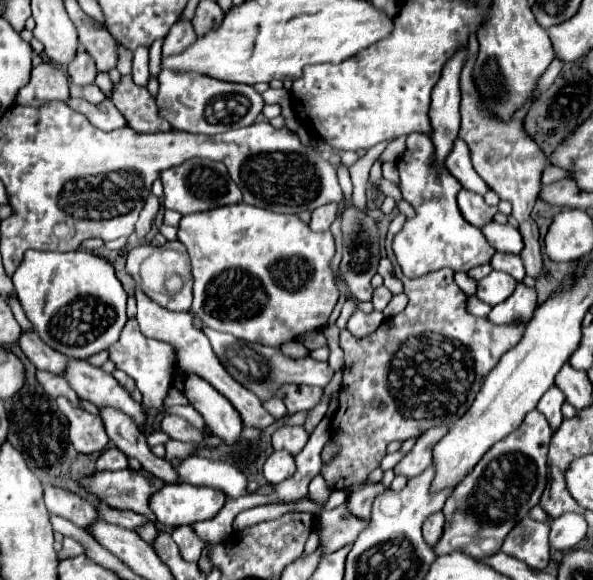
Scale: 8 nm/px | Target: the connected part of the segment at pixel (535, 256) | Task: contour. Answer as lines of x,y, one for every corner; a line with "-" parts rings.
471,56
465,62
465,68
461,72
461,86
463,86
463,98
461,98
461,128
459,138
467,142
471,150
471,162
475,172
485,180
485,184
499,194
501,200
509,200
513,204
513,216
519,222
519,232
523,234
525,248
521,252
527,276
537,278
543,270
543,256
541,256
541,244
539,244
539,228
535,220
531,220
531,210
535,206
537,194
541,190
541,174
547,166
547,158
537,148
533,140
529,140
529,134
523,128
523,118
531,104
525,104
525,108
517,110
511,120
497,120
495,116
489,116
485,108
481,108
481,94
477,92
477,84
473,84
473,64
475,56

